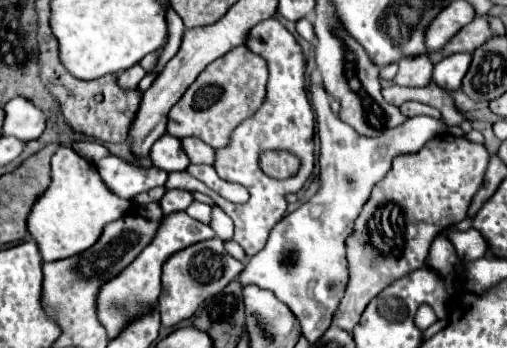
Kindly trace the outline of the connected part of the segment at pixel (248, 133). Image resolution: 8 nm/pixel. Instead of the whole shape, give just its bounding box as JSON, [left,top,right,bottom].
[166,18,314,256]

